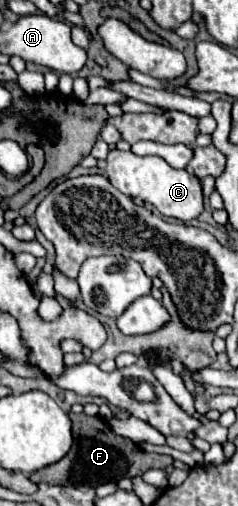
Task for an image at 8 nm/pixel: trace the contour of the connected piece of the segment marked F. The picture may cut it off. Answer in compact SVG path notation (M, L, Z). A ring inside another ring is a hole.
M70 412L70 420L72 420L72 434L74 434L74 444L68 452L68 456L64 456L64 460L50 464L48 468L36 470L30 474L30 478L40 484L42 480L46 480L48 484L62 484L62 486L78 486L78 484L86 484L86 486L100 486L104 482L118 482L122 476L126 478L134 478L136 474L146 472L148 468L168 468L172 466L172 458L164 456L164 454L150 454L140 450L132 440L122 438L118 434L112 432L112 428L102 420L102 418L90 418L86 414L74 414Z

